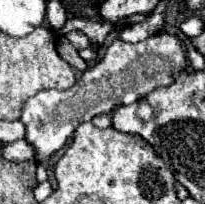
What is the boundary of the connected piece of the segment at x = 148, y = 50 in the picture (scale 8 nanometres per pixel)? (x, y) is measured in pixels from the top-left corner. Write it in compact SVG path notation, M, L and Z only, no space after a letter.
M157 32L153 36L149 36L147 40L141 40L137 44L127 44L121 40L115 40L105 54L101 56L101 60L91 66L89 70L83 72L83 76L75 82L75 86L59 92L59 90L41 90L35 96L27 98L21 106L21 122L25 124L25 140L35 148L35 160L43 162L47 160L53 152L61 150L65 146L65 142L73 136L73 128L81 122L89 122L93 116L97 114L109 114L117 104L131 104L141 96L147 96L151 90L171 84L173 82L173 74L177 74L179 70L183 70L187 66L185 62L185 52L181 50L181 44L175 36L167 34L167 32Z

